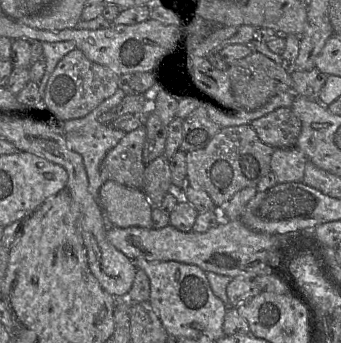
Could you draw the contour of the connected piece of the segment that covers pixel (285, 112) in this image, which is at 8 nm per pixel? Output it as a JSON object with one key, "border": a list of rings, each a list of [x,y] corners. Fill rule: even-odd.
{"border":[[[280,107],[250,125],[263,143],[275,149],[295,147],[302,129],[300,118],[288,107]]]}

